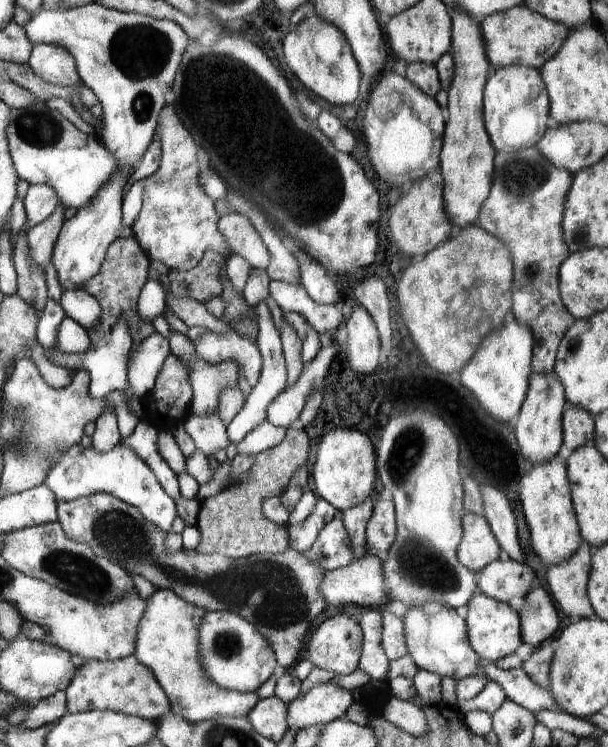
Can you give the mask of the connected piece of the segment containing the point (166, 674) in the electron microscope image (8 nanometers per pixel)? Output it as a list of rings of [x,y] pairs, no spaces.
[[[157,589],[145,601],[145,611],[141,616],[137,630],[134,656],[136,656],[138,662],[141,662],[152,671],[158,684],[164,689],[166,696],[169,698],[171,710],[180,713],[191,723],[211,719],[215,716],[246,717],[260,699],[257,691],[243,693],[229,691],[218,686],[207,673],[207,668],[203,663],[199,632],[207,610],[186,602],[170,589]]]

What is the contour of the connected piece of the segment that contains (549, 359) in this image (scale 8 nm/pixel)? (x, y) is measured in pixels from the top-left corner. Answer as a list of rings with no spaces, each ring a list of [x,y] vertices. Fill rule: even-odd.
[[[534,146],[521,151],[495,153],[494,174],[488,198],[484,201],[476,224],[503,242],[513,260],[513,283],[511,316],[525,324],[532,333],[534,344],[532,370],[534,373],[553,372],[557,350],[564,333],[575,319],[567,311],[559,291],[559,268],[571,253],[563,237],[561,225],[565,198],[573,175],[566,169],[556,168]]]

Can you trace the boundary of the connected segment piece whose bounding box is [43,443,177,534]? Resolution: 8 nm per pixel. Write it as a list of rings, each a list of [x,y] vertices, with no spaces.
[[[80,443],[73,444],[50,465],[43,484],[54,493],[58,501],[71,501],[99,492],[113,494],[121,501],[135,506],[148,521],[152,521],[157,527],[166,531],[166,534],[172,528],[172,522],[177,515],[175,502],[163,490],[151,468],[122,444],[106,452],[97,451],[92,446],[84,448]]]

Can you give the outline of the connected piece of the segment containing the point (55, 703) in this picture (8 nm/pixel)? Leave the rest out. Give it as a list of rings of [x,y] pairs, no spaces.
[[[58,690],[32,707],[26,720],[18,728],[35,729],[47,723],[54,722],[67,713],[66,690]]]

